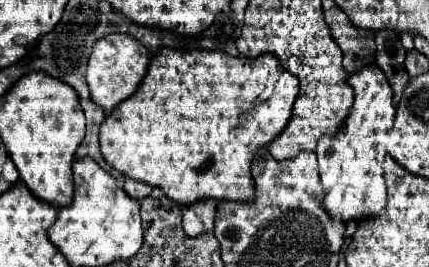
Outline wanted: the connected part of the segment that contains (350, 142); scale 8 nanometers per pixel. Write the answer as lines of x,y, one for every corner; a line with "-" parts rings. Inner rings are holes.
375,64
361,68
359,72
349,74
347,82
355,92
351,112
347,114
343,128
339,128
333,138
319,140
319,146
315,150
325,192
323,206
329,214
333,214
335,220
341,222
377,216
385,210
387,194
383,180
383,158
389,155
385,148
385,132
391,128
391,122
397,116
393,92
381,68
377,68

